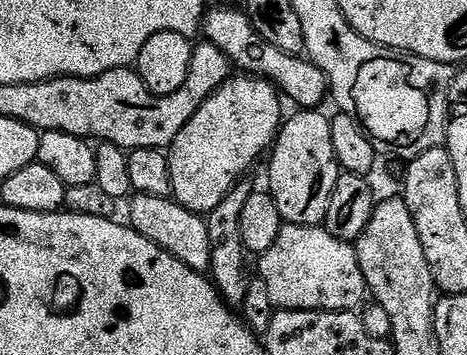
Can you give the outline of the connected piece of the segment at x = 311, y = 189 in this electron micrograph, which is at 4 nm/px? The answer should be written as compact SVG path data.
M298 110L295 113L278 129L269 153L268 191L285 223L317 228L325 222L329 199L340 175L336 150L332 150L331 117L325 116L322 110Z

